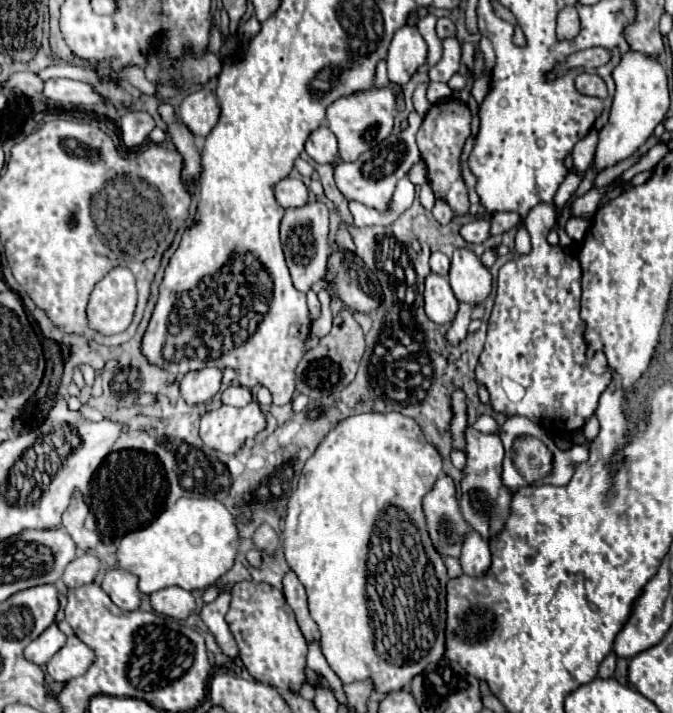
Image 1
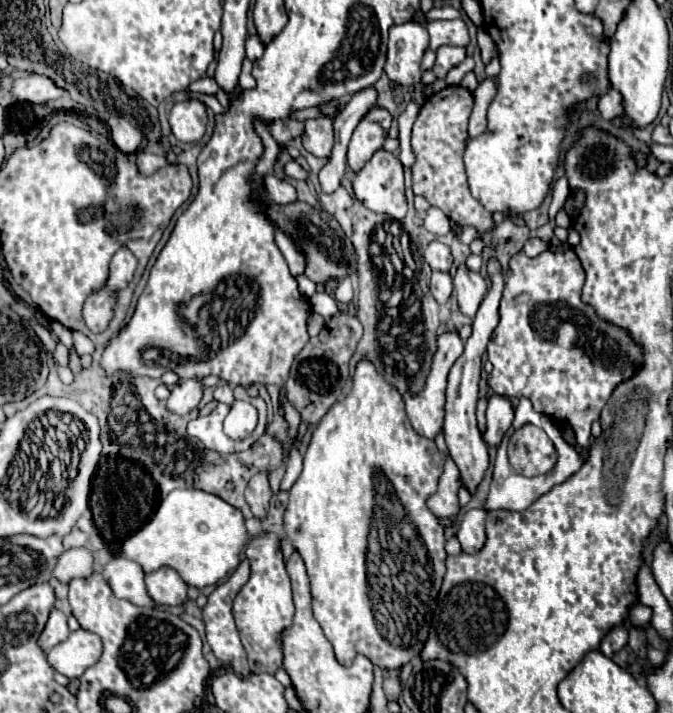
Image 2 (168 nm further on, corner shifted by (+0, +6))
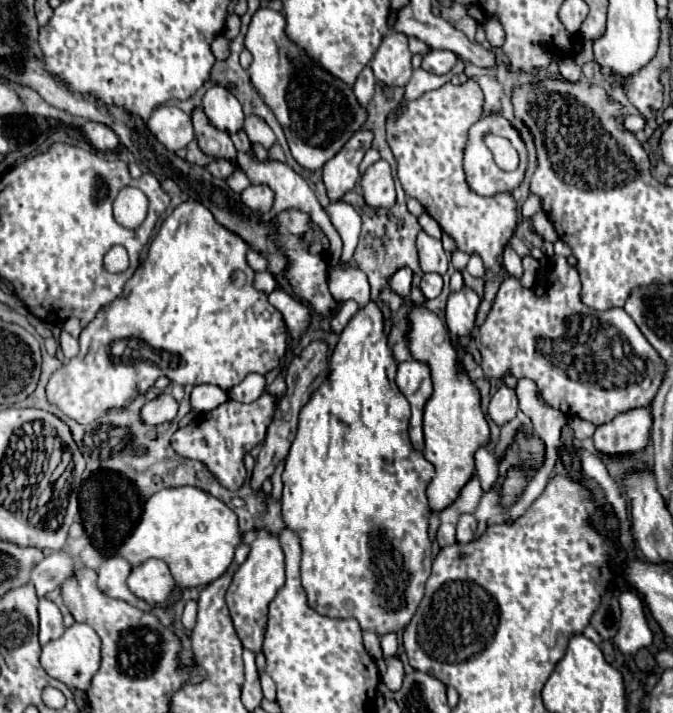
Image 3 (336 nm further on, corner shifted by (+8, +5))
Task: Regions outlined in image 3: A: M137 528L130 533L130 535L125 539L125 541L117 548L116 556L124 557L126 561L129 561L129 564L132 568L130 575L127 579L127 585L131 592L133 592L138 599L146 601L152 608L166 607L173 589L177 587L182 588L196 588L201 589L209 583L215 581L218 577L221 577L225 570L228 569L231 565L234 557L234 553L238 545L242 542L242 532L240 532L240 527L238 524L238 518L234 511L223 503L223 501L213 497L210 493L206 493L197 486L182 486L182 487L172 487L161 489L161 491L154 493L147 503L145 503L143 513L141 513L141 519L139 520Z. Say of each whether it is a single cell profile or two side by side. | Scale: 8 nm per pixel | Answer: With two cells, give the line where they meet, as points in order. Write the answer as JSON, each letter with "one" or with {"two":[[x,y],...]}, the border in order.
{"A":{"two":[[131,567],[149,558],[159,558],[168,567],[177,586]]}}

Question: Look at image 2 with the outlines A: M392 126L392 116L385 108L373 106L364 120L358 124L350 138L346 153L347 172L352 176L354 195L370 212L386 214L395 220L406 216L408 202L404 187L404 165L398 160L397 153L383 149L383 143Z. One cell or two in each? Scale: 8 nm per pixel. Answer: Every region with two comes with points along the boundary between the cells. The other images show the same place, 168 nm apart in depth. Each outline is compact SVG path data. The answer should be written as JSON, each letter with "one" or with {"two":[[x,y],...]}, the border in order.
{"A":{"two":[[382,149],[379,149],[352,176]]}}

